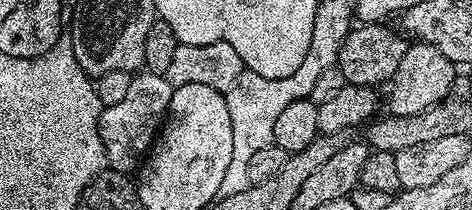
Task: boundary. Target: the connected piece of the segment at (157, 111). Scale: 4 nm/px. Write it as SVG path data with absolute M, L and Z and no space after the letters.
M143 70L132 75L129 91L99 114L99 133L107 151L108 165L116 172L131 174L138 169L167 118L173 89L166 76Z

